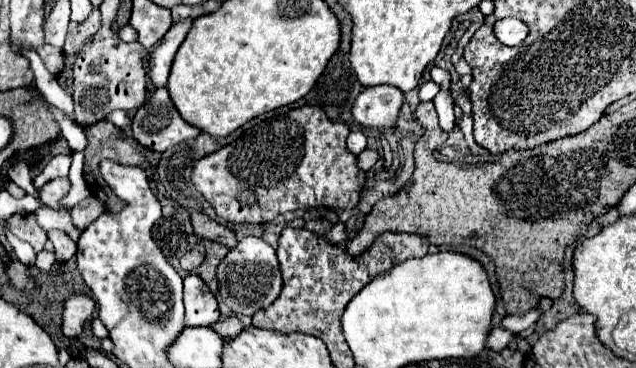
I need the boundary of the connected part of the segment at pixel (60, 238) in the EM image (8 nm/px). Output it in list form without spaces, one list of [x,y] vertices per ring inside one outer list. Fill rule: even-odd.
[[[53,231],[53,233],[47,233],[47,235],[55,245],[55,257],[57,257],[59,263],[65,263],[75,255],[77,245],[65,231]]]

